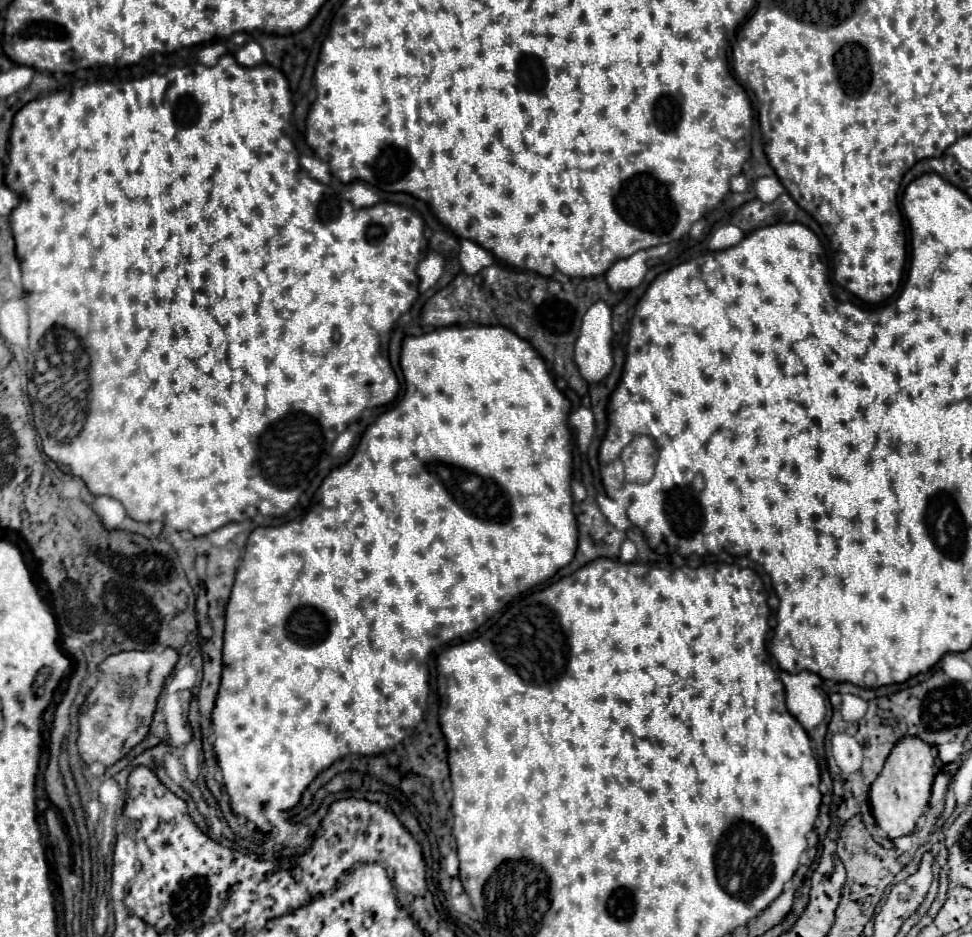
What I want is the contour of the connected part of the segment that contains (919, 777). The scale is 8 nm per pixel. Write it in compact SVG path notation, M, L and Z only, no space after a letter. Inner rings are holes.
M917 738L901 740L901 744L893 748L893 756L889 756L889 760L885 762L881 776L877 776L877 780L871 784L869 792L871 812L879 828L885 830L885 834L891 840L911 834L917 826L919 816L925 812L931 796L931 784L935 778L933 764L935 758L933 758L933 748L929 744Z

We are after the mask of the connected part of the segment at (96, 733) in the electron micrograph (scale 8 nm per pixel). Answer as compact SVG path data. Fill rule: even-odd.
M165 648L161 654L119 652L99 664L99 682L79 710L77 748L85 764L101 762L103 766L113 766L145 740L155 716L157 698L177 660L177 652Z

